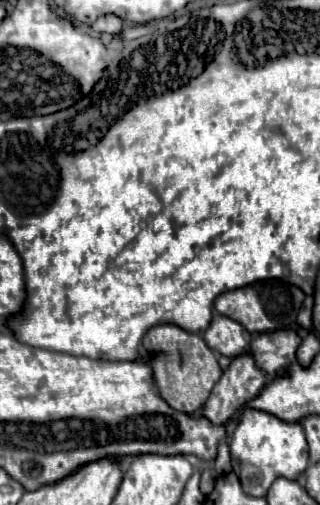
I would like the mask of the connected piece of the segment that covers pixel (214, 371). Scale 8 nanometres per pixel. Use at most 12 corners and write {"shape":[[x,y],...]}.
{"shape":[[164,323],[142,347],[154,353],[158,391],[190,415],[222,375],[196,333]]}

